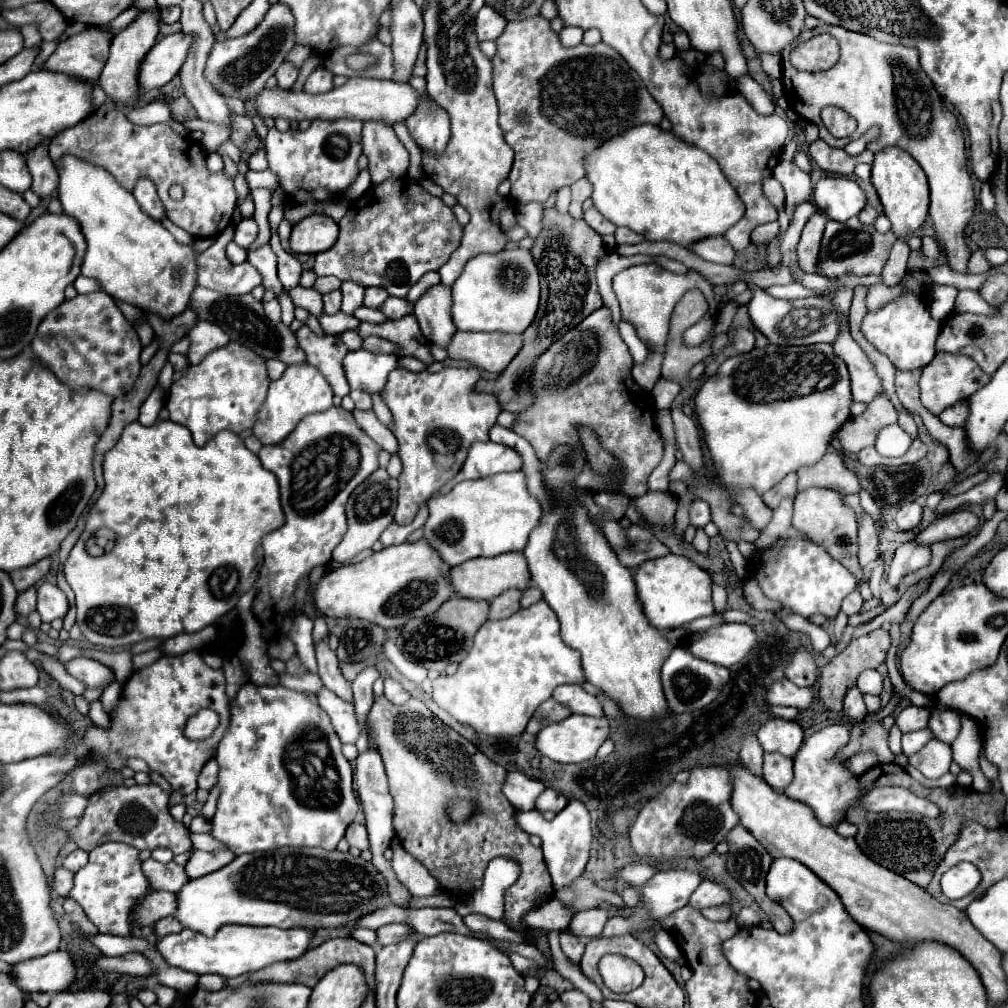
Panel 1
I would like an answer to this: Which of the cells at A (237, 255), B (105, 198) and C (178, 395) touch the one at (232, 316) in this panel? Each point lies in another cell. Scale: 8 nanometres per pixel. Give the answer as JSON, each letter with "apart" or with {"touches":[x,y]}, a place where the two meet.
{"A":"apart","B":{"touches":[191,296]},"C":{"touches":[248,348]}}

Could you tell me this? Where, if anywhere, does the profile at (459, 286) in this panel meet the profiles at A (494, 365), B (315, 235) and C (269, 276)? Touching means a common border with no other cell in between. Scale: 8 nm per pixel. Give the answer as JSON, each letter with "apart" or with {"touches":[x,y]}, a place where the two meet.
{"A":{"touches":[478,331]},"B":"apart","C":"apart"}

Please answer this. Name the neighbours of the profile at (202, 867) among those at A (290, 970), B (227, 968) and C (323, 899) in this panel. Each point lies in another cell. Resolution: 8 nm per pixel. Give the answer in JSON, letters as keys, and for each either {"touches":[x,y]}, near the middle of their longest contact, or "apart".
{"A":"apart","B":"apart","C":{"touches":[214,871]}}

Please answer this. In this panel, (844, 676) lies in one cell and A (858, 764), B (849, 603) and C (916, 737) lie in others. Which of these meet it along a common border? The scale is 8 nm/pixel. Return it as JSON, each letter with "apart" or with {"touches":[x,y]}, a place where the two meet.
{"A":"apart","B":"apart","C":"apart"}

